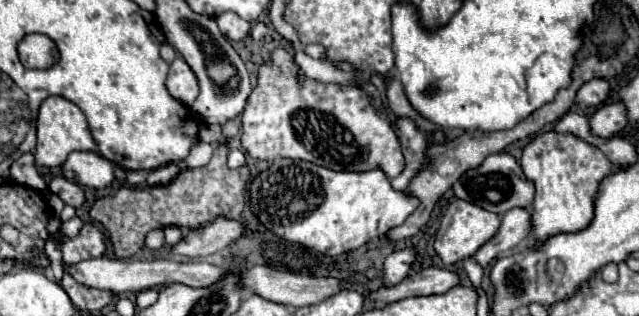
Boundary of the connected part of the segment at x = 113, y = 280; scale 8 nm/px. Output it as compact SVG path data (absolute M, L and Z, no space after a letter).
M96 257L78 261L78 265L64 265L66 273L70 273L80 285L96 287L96 289L108 289L112 293L122 291L144 291L152 287L162 287L168 283L184 283L190 287L208 287L218 281L222 275L222 267L208 265L202 261L122 261L122 259L108 259L108 257Z

